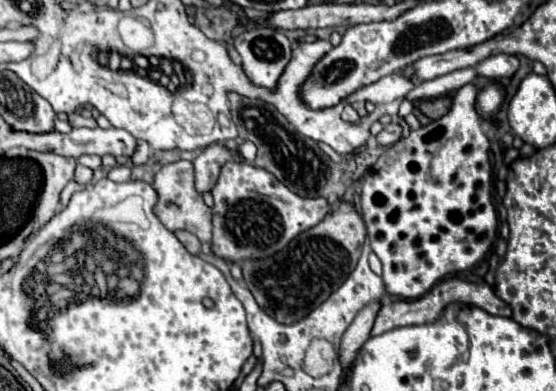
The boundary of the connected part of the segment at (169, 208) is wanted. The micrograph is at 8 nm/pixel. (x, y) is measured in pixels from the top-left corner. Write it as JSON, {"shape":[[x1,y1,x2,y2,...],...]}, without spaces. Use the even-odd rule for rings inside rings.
{"shape":[[180,160,174,164,168,164,162,168,158,180,158,206,156,214,160,222,170,230,188,230,200,238,200,242,210,242,212,240,212,210,204,204,202,196,194,188,194,168,188,160],[168,170,168,174,164,174]]}

